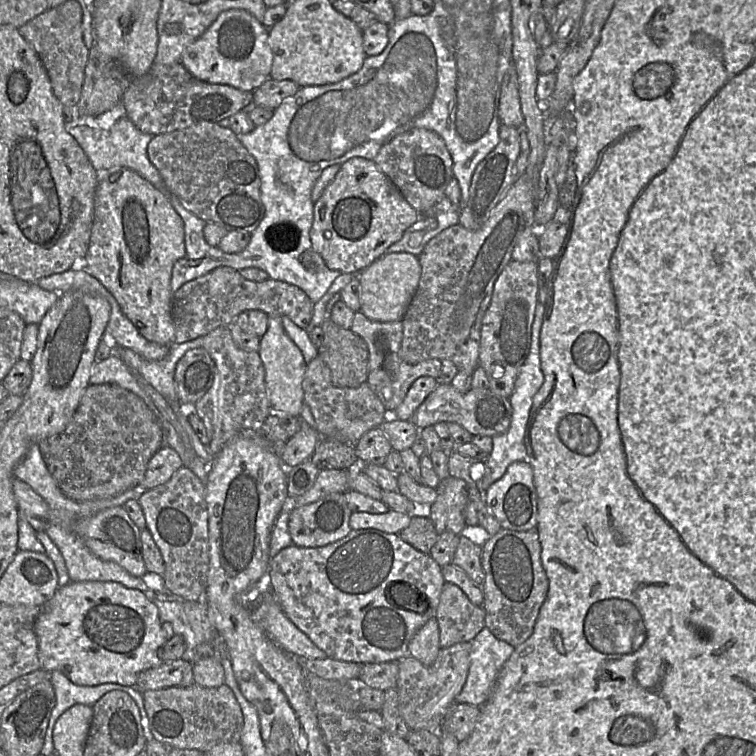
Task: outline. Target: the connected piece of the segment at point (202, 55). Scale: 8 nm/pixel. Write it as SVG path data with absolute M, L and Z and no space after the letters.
M241 9L220 13L204 34L190 44L181 56L181 63L195 78L250 92L270 78L272 60L268 29L250 13Z

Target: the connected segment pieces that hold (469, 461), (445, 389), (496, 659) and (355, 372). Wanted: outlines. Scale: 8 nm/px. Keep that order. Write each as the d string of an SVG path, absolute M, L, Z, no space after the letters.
M455 451L448 453L450 476L464 480L469 487L477 488L482 494L494 482L487 461L461 455Z
M438 384L413 414L410 422L419 430L438 423L456 423L472 435L493 437L508 431L511 414L509 400L493 394L488 388L471 388L460 392L451 384Z
M484 627L471 641L467 679L455 701L481 707L489 698L502 667L514 649Z
M326 318L322 324L323 340L317 348L320 357L330 370L331 382L339 388L356 388L367 381L368 349L364 340L351 329L344 329Z

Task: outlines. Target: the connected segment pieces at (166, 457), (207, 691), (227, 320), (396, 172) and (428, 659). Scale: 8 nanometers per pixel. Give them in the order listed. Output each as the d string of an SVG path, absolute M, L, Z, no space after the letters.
M168 445L162 446L151 458L138 486L147 491L162 485L182 466L183 462L178 453Z
M193 683L187 687L174 686L142 693L150 730L154 739L179 749L207 752L227 742L239 742L244 718L233 691L226 684L202 687Z
M220 267L185 283L173 294L171 313L175 342L184 343L203 337L219 327L230 327L237 316L246 310L260 310L268 316L286 316L305 330L313 318L314 303L293 284L272 278L254 282L231 267Z
M412 128L395 136L382 146L374 162L419 213L432 210L446 197L446 188L454 177L452 157L444 140L424 128Z
M431 618L411 640L408 647L409 655L422 664L431 666L436 660L440 649L438 623L436 618Z

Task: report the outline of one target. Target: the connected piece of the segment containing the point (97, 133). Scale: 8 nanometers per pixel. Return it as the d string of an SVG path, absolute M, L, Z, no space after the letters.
M126 117L120 118L110 129L103 130L89 125L70 127L65 123L66 130L76 139L85 151L93 167L99 170L113 168L139 168L139 170L154 170L154 165L148 157L148 144L154 135L141 132Z

